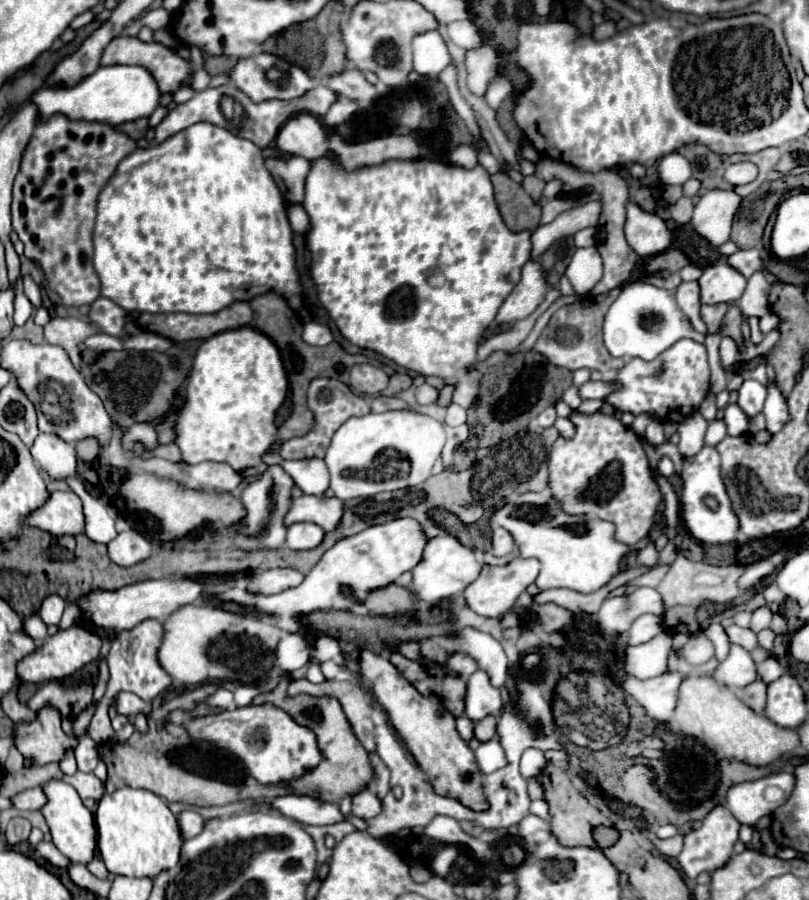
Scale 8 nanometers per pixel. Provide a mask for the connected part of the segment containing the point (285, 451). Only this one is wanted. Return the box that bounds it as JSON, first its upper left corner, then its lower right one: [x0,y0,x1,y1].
[281,378,369,460]

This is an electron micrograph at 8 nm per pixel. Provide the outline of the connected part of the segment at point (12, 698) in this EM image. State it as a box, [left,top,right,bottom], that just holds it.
[1,686,35,724]

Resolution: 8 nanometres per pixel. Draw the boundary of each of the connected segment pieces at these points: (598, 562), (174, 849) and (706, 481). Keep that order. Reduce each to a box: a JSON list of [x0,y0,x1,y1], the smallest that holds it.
[[491,490,631,592],[95,786,183,880],[681,446,739,544]]

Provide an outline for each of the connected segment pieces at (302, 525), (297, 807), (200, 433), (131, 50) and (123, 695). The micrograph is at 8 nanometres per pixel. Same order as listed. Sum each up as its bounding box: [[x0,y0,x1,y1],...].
[[287,522,325,550],[269,794,343,824],[171,326,289,472],[101,36,191,92],[115,692,153,718]]

